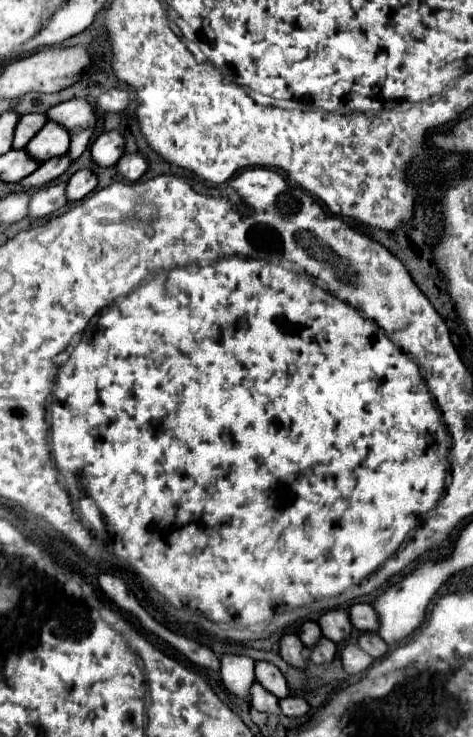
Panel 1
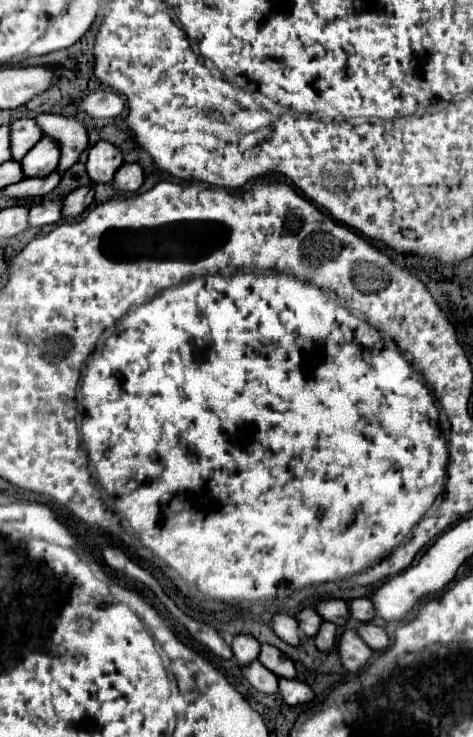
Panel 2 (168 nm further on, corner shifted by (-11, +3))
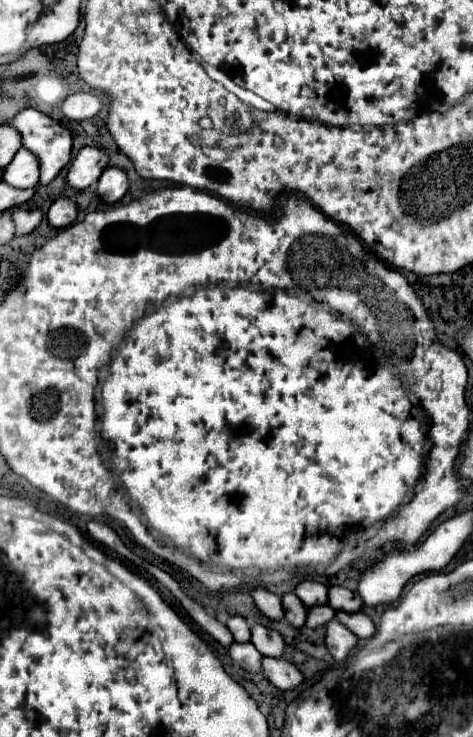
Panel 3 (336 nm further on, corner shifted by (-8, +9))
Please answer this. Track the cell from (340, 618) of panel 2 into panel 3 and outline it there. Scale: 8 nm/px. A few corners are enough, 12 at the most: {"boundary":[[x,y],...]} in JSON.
{"boundary":[[304,580],[294,594],[310,608],[328,602],[328,588]]}

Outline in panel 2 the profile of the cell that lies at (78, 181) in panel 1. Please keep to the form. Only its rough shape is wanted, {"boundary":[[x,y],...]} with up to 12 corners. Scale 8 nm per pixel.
{"boundary":[[81,186],[63,200],[63,218],[77,218],[91,206],[93,186]]}

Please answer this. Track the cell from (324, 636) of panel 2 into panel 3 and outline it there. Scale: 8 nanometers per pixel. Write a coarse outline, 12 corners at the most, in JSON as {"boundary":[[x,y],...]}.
{"boundary":[[328,604],[310,608],[306,626],[324,626],[336,610]]}

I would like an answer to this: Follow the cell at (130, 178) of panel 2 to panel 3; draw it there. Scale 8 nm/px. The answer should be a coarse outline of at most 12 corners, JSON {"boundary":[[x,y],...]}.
{"boundary":[[106,168],[96,194],[108,204],[118,202],[128,190],[120,168]]}

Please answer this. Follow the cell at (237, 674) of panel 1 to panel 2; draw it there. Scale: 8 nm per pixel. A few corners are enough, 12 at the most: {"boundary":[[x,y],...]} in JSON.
{"boundary":[[235,636],[231,650],[237,664],[259,658],[261,644],[253,636]]}

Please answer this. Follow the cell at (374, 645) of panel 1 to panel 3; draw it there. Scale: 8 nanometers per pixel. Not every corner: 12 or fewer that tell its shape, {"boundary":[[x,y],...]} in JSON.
{"boundary":[[336,612],[336,620],[362,640],[374,636],[364,612]]}

